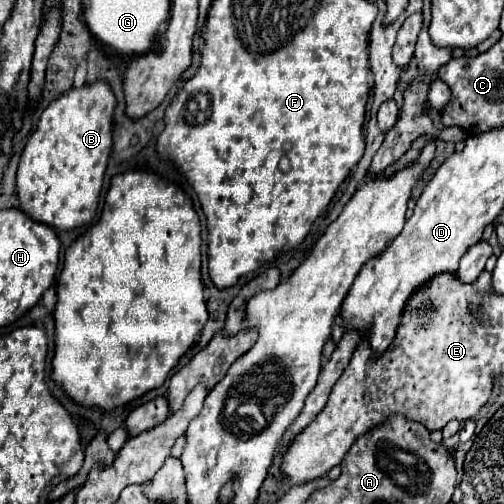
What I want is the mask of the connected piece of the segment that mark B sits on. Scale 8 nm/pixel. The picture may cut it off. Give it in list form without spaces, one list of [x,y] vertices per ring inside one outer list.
[[[100,81],[82,89],[70,89],[70,93],[60,95],[42,111],[36,133],[32,133],[22,151],[16,173],[20,209],[30,219],[58,231],[70,231],[94,219],[112,151],[114,107],[114,93]]]

